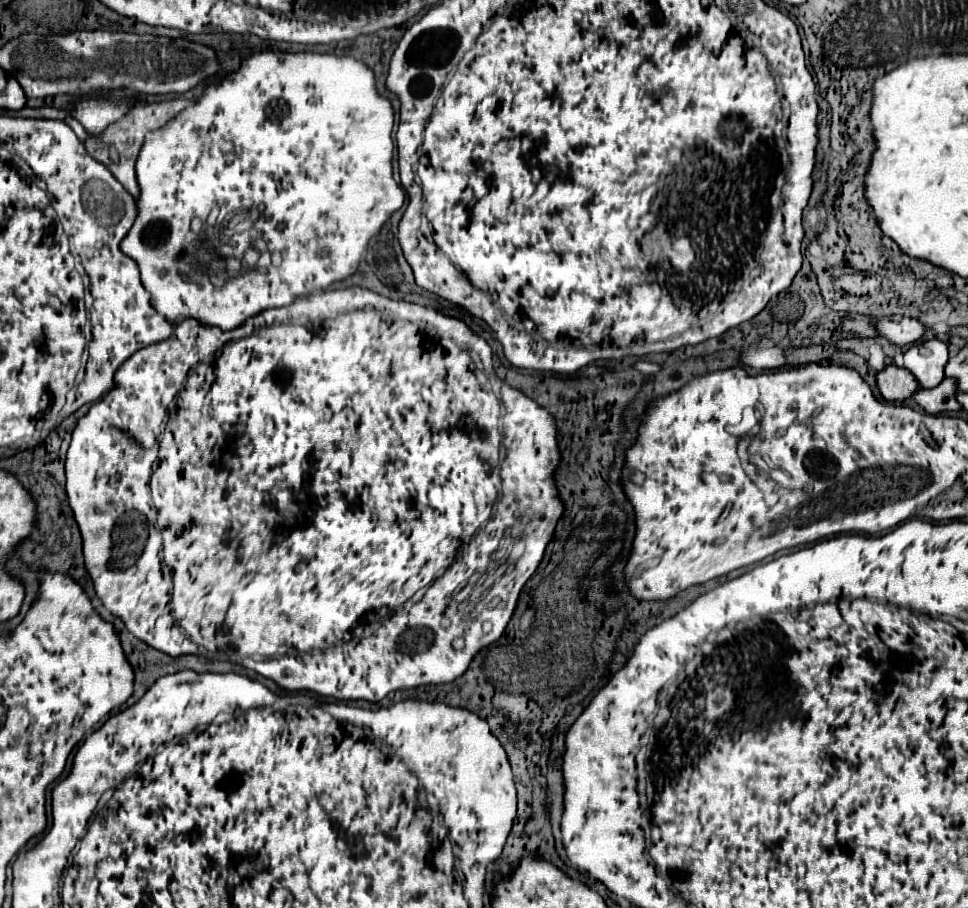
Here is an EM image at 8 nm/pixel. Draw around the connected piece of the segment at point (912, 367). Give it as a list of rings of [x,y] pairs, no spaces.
[[[941,340],[915,342],[903,354],[905,368],[915,376],[919,388],[933,388],[943,380],[947,362],[947,346]]]

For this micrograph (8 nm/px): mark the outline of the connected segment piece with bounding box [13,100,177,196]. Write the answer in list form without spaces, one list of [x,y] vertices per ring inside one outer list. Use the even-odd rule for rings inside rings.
[[[165,100],[165,102],[153,102],[153,104],[143,104],[143,106],[135,106],[135,108],[131,108],[121,120],[117,120],[113,126],[109,126],[107,128],[107,132],[103,132],[99,138],[93,138],[93,136],[89,136],[85,130],[83,130],[83,126],[71,116],[71,112],[69,110],[59,110],[59,108],[51,108],[51,106],[43,106],[43,108],[23,108],[25,112],[13,112],[13,116],[31,116],[31,118],[35,118],[35,116],[39,116],[39,118],[59,118],[59,120],[65,120],[73,130],[75,130],[75,134],[79,136],[79,140],[85,144],[85,148],[87,148],[87,152],[93,156],[97,150],[99,150],[99,162],[101,164],[105,164],[109,170],[111,170],[111,174],[123,184],[123,188],[131,194],[131,196],[137,196],[139,194],[139,188],[137,188],[137,180],[135,180],[135,160],[137,160],[137,152],[141,150],[141,144],[143,144],[143,138],[147,136],[147,132],[151,132],[151,130],[157,130],[161,124],[165,126],[169,120],[171,120],[171,116],[175,114],[175,100]]]

